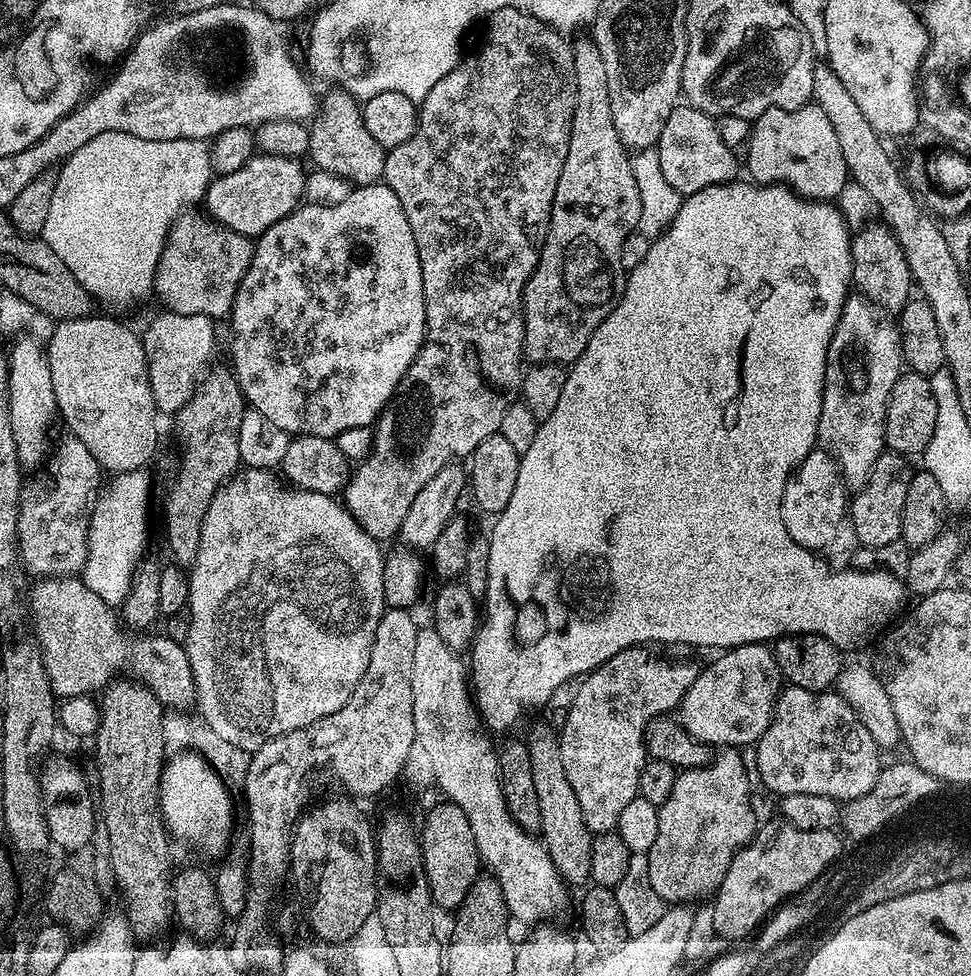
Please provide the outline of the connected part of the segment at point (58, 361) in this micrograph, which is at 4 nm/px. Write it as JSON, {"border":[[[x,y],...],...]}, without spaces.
{"border":[[[93,314],[80,319],[59,320],[46,342],[50,378],[54,385],[56,407],[68,426],[67,431],[87,446],[101,469],[117,472],[141,471],[153,456],[158,444],[158,419],[153,391],[150,390],[148,363],[143,339],[124,323]]]}

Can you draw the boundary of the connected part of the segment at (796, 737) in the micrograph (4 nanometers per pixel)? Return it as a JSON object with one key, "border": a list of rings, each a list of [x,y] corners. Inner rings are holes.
{"border":[[[791,686],[785,687],[776,700],[776,705],[772,711],[770,726],[766,726],[762,738],[756,741],[754,751],[757,758],[758,774],[761,775],[762,785],[765,789],[769,788],[770,791],[776,792],[775,795],[777,797],[789,796],[790,794],[822,794],[823,796],[829,796],[830,799],[837,802],[856,800],[859,796],[871,790],[882,767],[882,761],[880,761],[882,749],[876,745],[874,738],[870,738],[870,730],[866,730],[866,726],[862,726],[862,722],[854,714],[854,710],[840,696],[839,691],[836,690],[811,692],[810,690],[802,690],[801,688],[793,688]]]}

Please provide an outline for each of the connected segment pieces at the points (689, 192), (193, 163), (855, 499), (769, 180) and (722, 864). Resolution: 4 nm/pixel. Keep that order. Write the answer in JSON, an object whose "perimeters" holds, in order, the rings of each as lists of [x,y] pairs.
{"perimeters":[[[[678,106],[666,118],[666,126],[662,126],[658,145],[662,175],[681,197],[692,196],[710,186],[731,184],[737,179],[738,171],[732,150],[722,142],[713,117],[691,106]]],[[[121,132],[98,134],[98,138],[86,142],[86,146],[82,146],[59,165],[56,189],[50,202],[50,214],[46,214],[46,226],[42,239],[48,243],[50,250],[54,250],[54,254],[58,254],[58,258],[62,258],[62,262],[66,262],[70,274],[74,274],[74,278],[78,278],[80,285],[97,301],[105,300],[108,304],[128,304],[131,300],[140,300],[147,292],[153,291],[158,258],[162,258],[164,243],[168,241],[168,231],[172,229],[172,224],[181,212],[203,201],[204,194],[208,191],[213,179],[212,149],[203,140],[147,140],[146,138],[134,138],[134,134],[122,134]]],[[[881,452],[866,482],[859,485],[857,492],[860,493],[851,497],[850,528],[852,524],[852,532],[856,535],[860,548],[887,546],[890,542],[901,539],[902,510],[906,506],[906,490],[914,471],[913,465],[908,464],[911,463],[897,452]]],[[[809,102],[802,108],[795,108],[794,110],[782,110],[781,108],[771,108],[766,110],[762,115],[752,124],[752,133],[748,136],[748,143],[750,144],[750,156],[746,165],[748,171],[747,179],[754,184],[783,184],[785,188],[792,189],[806,200],[818,200],[821,202],[832,202],[844,192],[844,187],[849,187],[850,177],[848,174],[848,167],[846,166],[846,158],[842,158],[842,149],[838,146],[838,138],[834,134],[834,126],[830,126],[830,118],[826,118],[826,114],[822,114],[822,110],[816,107],[815,103]]],[[[724,750],[720,753],[713,755],[712,760],[701,768],[686,768],[677,775],[674,782],[674,788],[670,790],[670,798],[666,798],[666,802],[658,805],[658,838],[654,838],[654,846],[650,846],[647,852],[649,864],[649,885],[654,888],[655,894],[658,894],[660,899],[664,900],[665,905],[668,906],[688,906],[695,902],[703,901],[703,896],[711,897],[719,887],[720,883],[726,877],[726,872],[730,870],[730,862],[736,856],[744,845],[750,843],[753,836],[756,834],[758,827],[758,819],[752,813],[752,794],[753,789],[749,787],[747,774],[744,772],[744,757],[739,751]]]]}

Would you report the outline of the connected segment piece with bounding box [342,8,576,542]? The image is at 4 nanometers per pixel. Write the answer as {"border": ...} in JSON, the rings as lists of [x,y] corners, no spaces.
{"border":[[[500,8],[487,17],[488,29],[480,40],[480,49],[463,57],[438,82],[434,82],[434,90],[419,101],[416,129],[414,134],[402,146],[387,149],[384,157],[383,183],[394,190],[398,202],[402,202],[402,210],[406,210],[406,222],[410,222],[410,234],[414,234],[414,246],[418,246],[418,262],[422,266],[422,294],[426,306],[426,330],[424,344],[415,362],[406,370],[402,382],[398,382],[396,392],[388,399],[388,404],[376,417],[372,432],[372,453],[351,469],[348,482],[344,485],[342,503],[348,513],[354,517],[378,541],[387,542],[395,537],[402,526],[402,518],[406,518],[406,510],[410,510],[410,502],[418,498],[418,490],[438,474],[438,470],[447,464],[471,457],[478,442],[486,442],[486,438],[497,435],[502,426],[502,417],[506,410],[517,399],[518,389],[522,383],[522,357],[524,355],[524,287],[534,274],[540,261],[540,251],[546,242],[548,223],[554,202],[554,190],[558,190],[558,174],[562,174],[562,166],[566,162],[566,154],[570,150],[570,126],[574,118],[574,102],[576,101],[576,83],[574,82],[574,54],[572,44],[565,33],[555,32],[549,24],[543,24],[538,18],[526,14],[522,10]]]}

